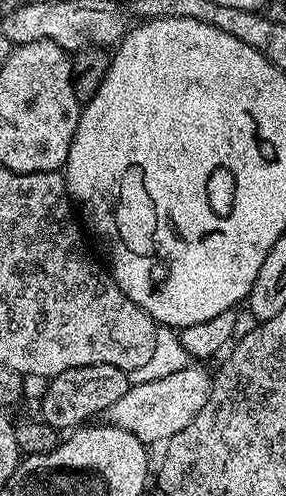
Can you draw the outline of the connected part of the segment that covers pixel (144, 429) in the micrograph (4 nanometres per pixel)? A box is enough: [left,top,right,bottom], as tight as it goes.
[104,364,212,444]

